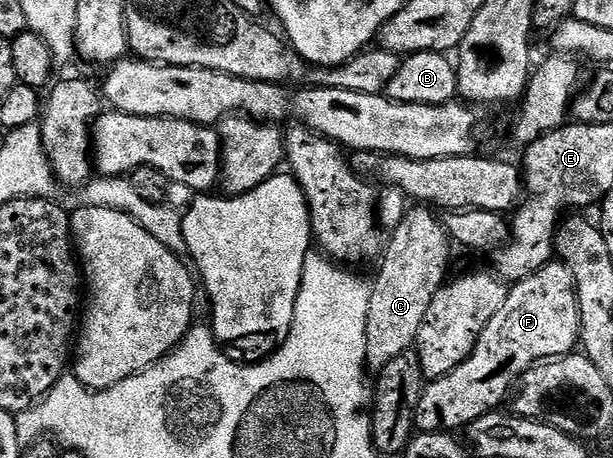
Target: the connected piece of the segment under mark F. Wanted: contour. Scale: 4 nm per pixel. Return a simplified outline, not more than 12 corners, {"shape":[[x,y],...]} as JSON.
{"shape":[[573,270],[508,291],[473,354],[430,381],[419,432],[494,412],[535,364],[572,355]]}

